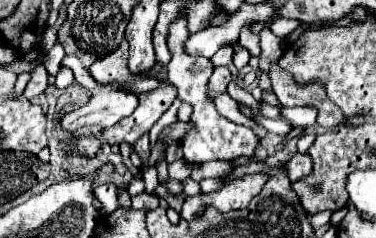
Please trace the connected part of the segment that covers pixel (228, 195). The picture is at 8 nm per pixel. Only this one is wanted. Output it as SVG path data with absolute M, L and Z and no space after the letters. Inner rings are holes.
M253 173L253 175L239 177L239 179L231 179L217 193L201 195L205 199L203 205L213 207L219 213L227 213L227 211L233 211L233 209L243 209L243 207L249 205L249 201L255 195L259 195L265 181L269 181L269 175L265 175L265 173Z

